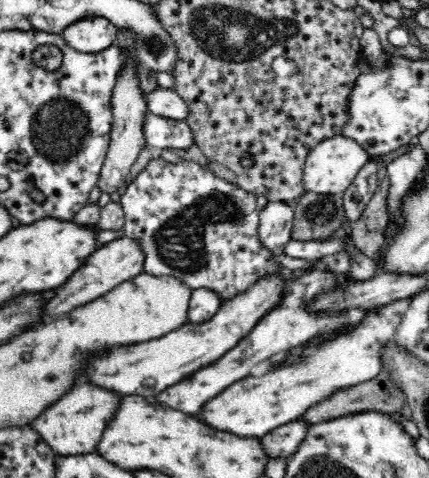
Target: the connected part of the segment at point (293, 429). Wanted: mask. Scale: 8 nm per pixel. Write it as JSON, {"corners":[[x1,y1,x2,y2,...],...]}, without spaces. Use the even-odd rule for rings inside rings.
{"corners":[[301,417,301,419,280,425,272,432,265,434,260,438,260,444,269,459,290,457,298,450,309,426,303,422,303,417]]}

